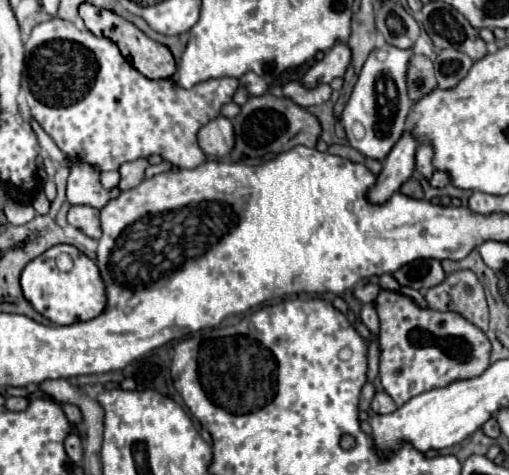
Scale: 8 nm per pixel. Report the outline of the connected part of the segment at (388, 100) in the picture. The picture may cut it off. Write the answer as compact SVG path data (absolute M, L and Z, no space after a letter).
M383 45L381 49L371 51L353 87L353 93L343 107L341 119L347 141L367 159L383 161L405 131L407 117L413 107L413 101L407 97L407 85L405 85L409 55L411 55L409 49L403 51L391 45Z

